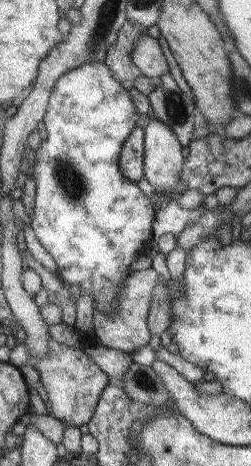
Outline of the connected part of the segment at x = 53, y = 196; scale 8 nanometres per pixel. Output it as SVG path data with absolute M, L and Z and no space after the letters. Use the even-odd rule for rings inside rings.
M93 62L89 64L81 64L75 70L66 71L62 74L52 86L45 114L43 115L43 124L47 130L47 138L43 138L45 142L41 142L41 146L35 152L29 155L31 169L30 173L35 180L35 207L33 208L33 218L30 220L30 226L37 240L42 244L43 248L48 252L56 264L58 278L64 280L67 285L75 284L80 290L89 292L92 298L92 308L99 312L112 312L116 310L116 298L120 293L122 284L125 279L133 273L128 271L129 264L135 260L138 255L146 254L153 242L152 238L152 222L155 210L149 203L149 198L141 193L135 182L127 180L118 167L118 158L125 140L129 133L136 127L139 114L135 111L135 106L131 103L131 98L127 93L128 89L121 86L120 82L111 74L110 68L104 62Z

